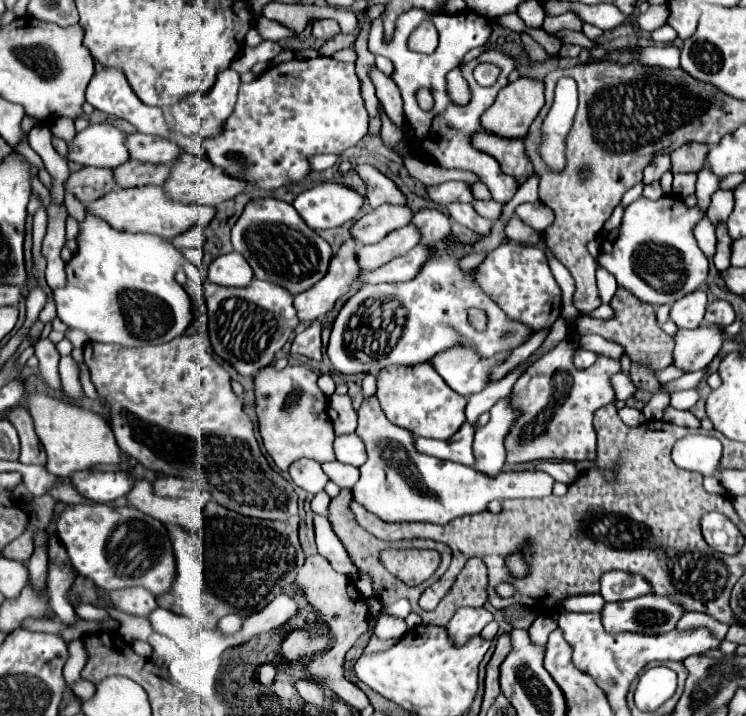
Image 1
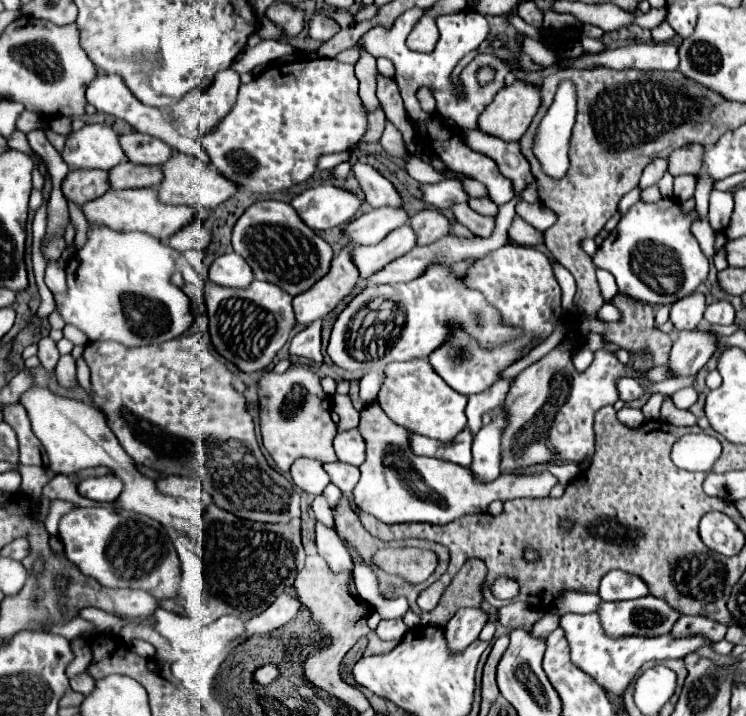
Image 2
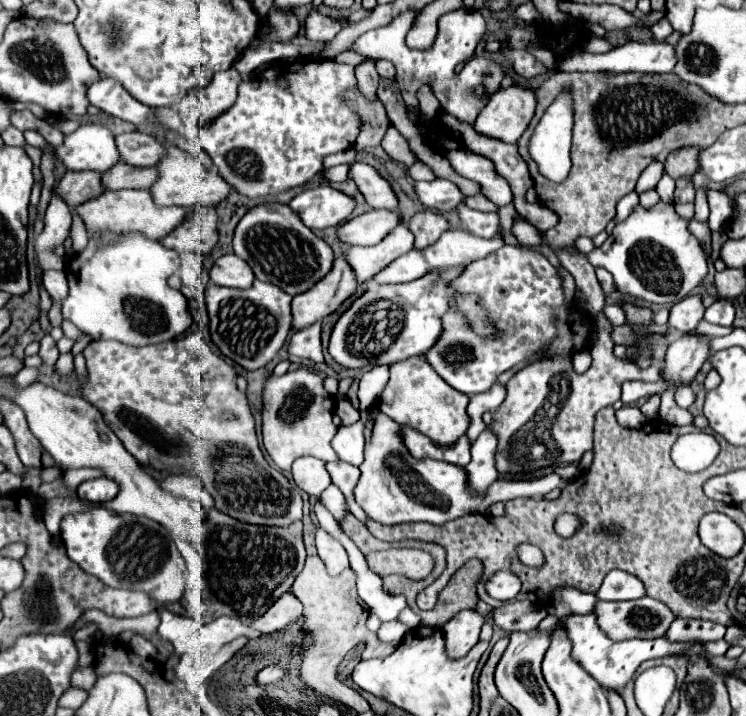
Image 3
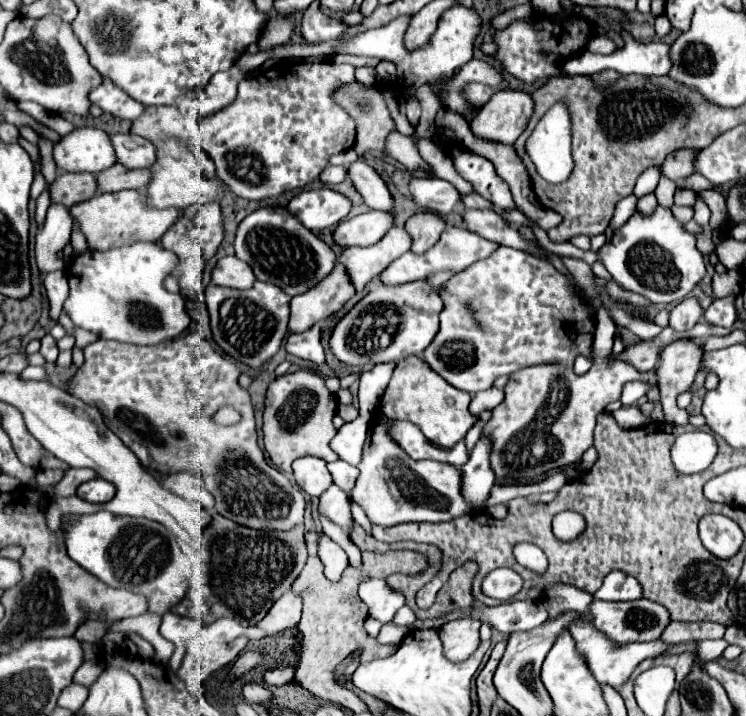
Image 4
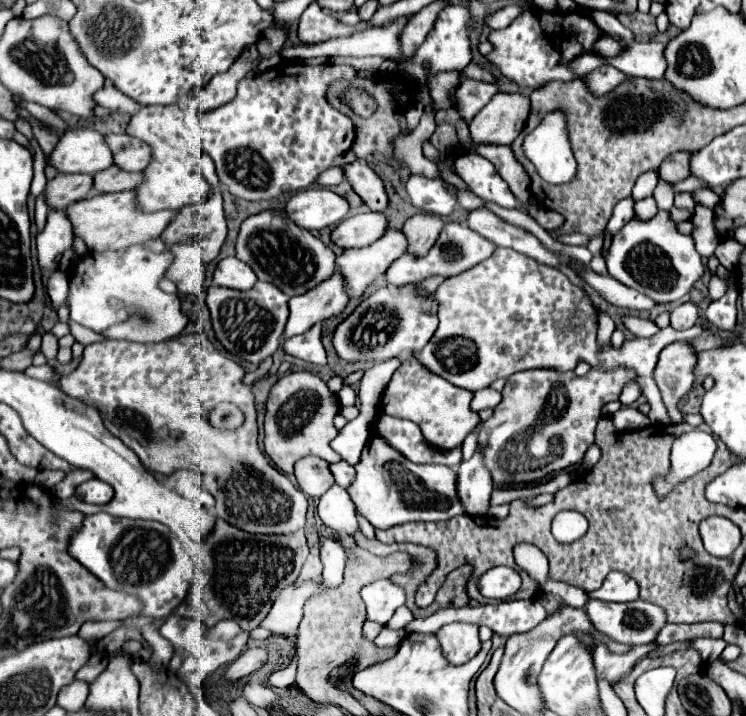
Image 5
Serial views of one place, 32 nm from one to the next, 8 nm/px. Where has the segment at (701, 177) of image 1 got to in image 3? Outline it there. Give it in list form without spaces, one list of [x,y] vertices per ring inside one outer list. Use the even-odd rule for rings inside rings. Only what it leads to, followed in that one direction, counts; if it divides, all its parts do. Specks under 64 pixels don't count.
[[[704,188],[696,190],[696,202],[694,202],[694,206],[696,206],[694,218],[696,218],[698,222],[706,222],[710,212],[708,212],[708,202],[706,202],[706,190],[704,190]]]

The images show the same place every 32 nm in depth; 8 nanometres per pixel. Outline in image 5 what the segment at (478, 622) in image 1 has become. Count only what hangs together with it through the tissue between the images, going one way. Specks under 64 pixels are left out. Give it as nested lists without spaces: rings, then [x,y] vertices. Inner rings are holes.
[[[452,622],[438,630],[436,634],[442,654],[452,664],[464,664],[476,656],[480,650],[480,638],[478,638],[478,626],[466,624],[466,622]]]

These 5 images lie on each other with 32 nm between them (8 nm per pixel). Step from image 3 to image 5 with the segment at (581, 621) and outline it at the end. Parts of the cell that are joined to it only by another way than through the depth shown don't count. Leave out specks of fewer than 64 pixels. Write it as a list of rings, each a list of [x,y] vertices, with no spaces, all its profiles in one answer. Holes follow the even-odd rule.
[[[576,634],[584,644],[592,646],[592,654],[594,654],[594,666],[596,666],[596,674],[600,678],[606,678],[608,682],[616,682],[616,680],[622,680],[632,668],[634,664],[650,654],[654,648],[656,648],[656,642],[652,644],[644,644],[644,646],[634,646],[632,652],[628,654],[612,654],[604,644],[592,640],[590,636],[586,634]]]

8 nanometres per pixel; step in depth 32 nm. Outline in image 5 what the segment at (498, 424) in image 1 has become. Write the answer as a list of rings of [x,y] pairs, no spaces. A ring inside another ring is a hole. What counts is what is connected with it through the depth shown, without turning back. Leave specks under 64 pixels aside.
[[[478,448],[472,460],[462,462],[456,468],[456,492],[464,504],[464,512],[470,516],[484,516],[490,508],[492,478],[482,462],[482,450]]]

